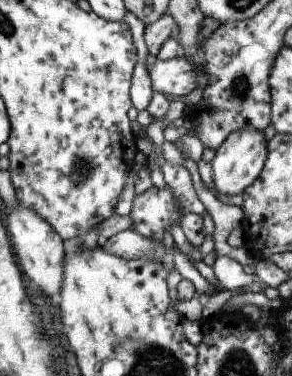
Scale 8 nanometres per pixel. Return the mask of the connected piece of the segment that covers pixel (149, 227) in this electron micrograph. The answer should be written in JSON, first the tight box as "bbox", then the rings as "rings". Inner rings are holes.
{"bbox":[132,186,184,241],"rings":[[[156,186],[136,195],[132,225],[138,233],[144,237],[162,241],[164,233],[172,231],[173,225],[178,229],[184,219],[184,213],[178,207],[178,201],[174,197],[172,187]]]}

